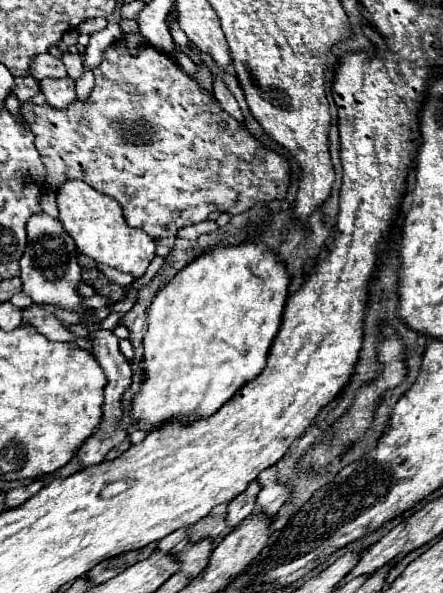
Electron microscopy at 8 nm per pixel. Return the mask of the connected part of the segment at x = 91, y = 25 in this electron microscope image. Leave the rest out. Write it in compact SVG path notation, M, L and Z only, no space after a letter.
M95 17L95 19L87 19L85 23L81 23L81 25L77 27L77 31L79 31L79 33L93 35L93 33L105 29L105 27L107 27L107 19L103 19L103 17Z

